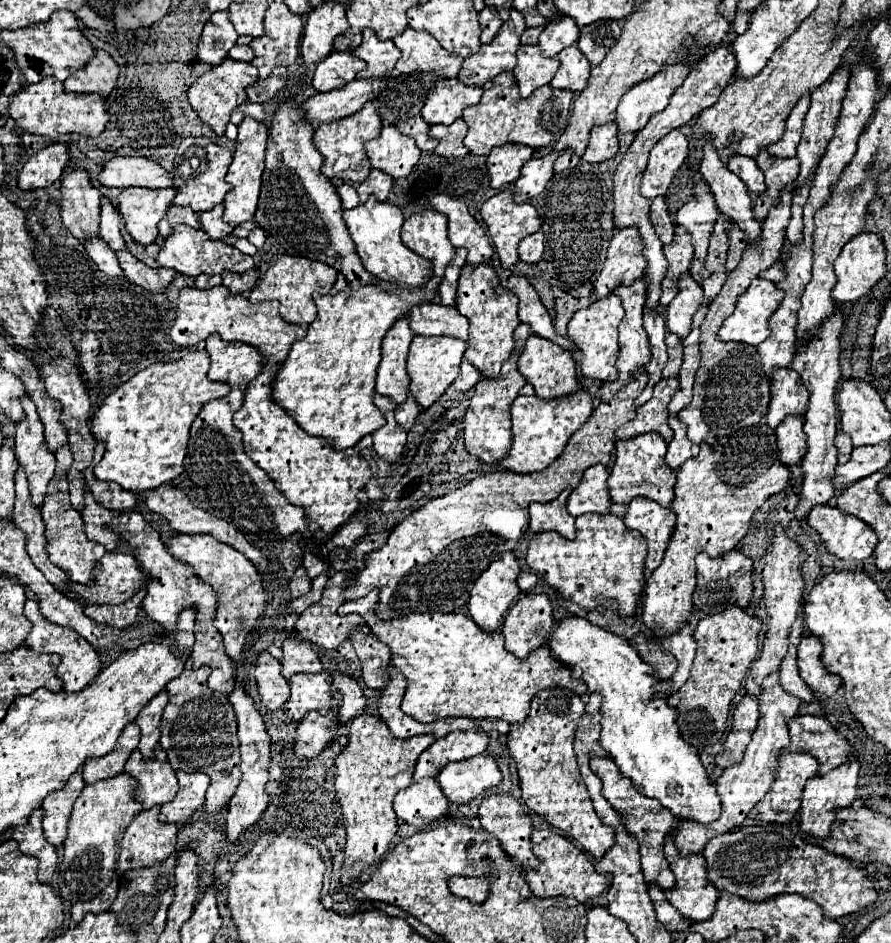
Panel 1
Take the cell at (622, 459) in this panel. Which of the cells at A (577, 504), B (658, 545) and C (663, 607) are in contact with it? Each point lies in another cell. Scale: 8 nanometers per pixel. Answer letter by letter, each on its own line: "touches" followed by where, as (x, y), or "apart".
A: touches (608, 488)
B: touches (648, 498)
C: touches (673, 488)

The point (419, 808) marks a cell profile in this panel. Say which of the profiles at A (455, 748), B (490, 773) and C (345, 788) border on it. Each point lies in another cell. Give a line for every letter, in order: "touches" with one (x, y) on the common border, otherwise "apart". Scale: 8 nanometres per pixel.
A: touches (425, 777)
B: touches (442, 791)
C: touches (394, 797)

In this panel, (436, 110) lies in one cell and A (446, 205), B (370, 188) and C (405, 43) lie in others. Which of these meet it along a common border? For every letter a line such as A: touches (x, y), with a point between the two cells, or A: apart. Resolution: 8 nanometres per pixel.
A: apart
B: apart
C: touches (446, 77)

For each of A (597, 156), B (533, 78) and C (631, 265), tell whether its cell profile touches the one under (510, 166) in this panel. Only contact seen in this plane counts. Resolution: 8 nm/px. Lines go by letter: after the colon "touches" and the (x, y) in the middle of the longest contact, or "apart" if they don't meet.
A: apart
B: apart
C: apart

